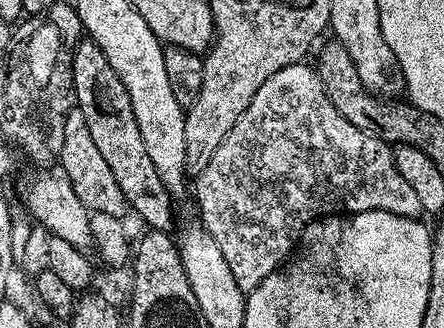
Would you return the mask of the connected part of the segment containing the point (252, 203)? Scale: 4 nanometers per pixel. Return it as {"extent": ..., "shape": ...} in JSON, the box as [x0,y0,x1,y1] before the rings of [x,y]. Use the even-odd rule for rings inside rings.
{"extent":[193,62,424,293],"shape":[[[306,62],[289,65],[281,73],[273,73],[257,89],[253,101],[249,101],[249,109],[241,113],[237,125],[229,129],[225,141],[217,145],[213,157],[209,157],[209,165],[205,165],[193,183],[193,195],[195,191],[199,202],[198,218],[213,241],[217,241],[233,273],[233,281],[237,281],[244,293],[257,289],[265,277],[288,262],[308,225],[316,219],[344,213],[352,216],[362,211],[397,213],[410,219],[419,219],[424,214],[420,198],[397,171],[392,148],[357,129],[357,125],[349,125],[333,109],[318,70],[307,66]]]}

